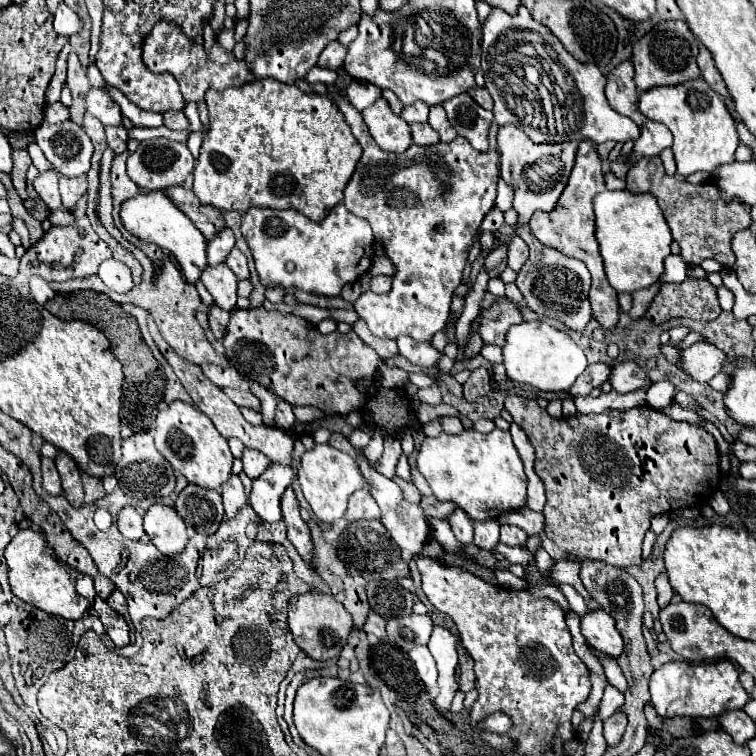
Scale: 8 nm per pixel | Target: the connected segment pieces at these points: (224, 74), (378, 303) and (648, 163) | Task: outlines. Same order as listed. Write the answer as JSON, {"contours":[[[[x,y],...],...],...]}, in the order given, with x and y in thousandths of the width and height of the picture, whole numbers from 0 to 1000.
{"contours":[[[[210,28],[202,33],[197,46],[189,52],[189,81],[202,97],[226,97],[237,115],[245,136],[271,134],[271,120],[279,115],[303,115],[337,107],[324,81],[313,81],[306,67],[298,67],[284,52],[279,65],[271,65],[269,57],[247,49],[237,33],[229,28]]],[[[433,112],[433,120],[443,134],[446,144],[454,149],[459,165],[464,168],[464,176],[480,194],[475,218],[456,250],[454,269],[467,284],[475,284],[488,292],[493,311],[509,319],[509,335],[525,353],[517,385],[512,390],[500,390],[492,385],[479,388],[467,401],[468,410],[488,430],[491,440],[499,446],[501,440],[507,440],[515,448],[525,448],[533,440],[541,440],[544,446],[549,446],[549,451],[570,451],[570,446],[589,433],[597,390],[599,382],[607,377],[618,332],[626,327],[626,316],[631,313],[631,303],[639,287],[655,271],[657,237],[660,237],[660,202],[652,197],[642,202],[628,200],[620,192],[620,187],[612,187],[612,181],[602,181],[597,189],[581,187],[575,192],[565,192],[565,197],[554,192],[544,192],[533,205],[512,202],[501,197],[501,192],[493,187],[470,139],[456,126],[451,126],[443,112]]],[[[851,208],[843,213],[843,218],[829,229],[829,250],[835,253],[835,242],[843,245],[843,242],[851,242],[853,247],[853,255],[861,255],[866,258],[872,274],[877,276],[877,284],[888,300],[888,311],[890,316],[898,321],[901,327],[901,340],[909,351],[925,351],[930,343],[946,343],[951,345],[956,353],[970,353],[972,351],[972,340],[967,335],[967,313],[978,306],[978,303],[985,303],[991,295],[993,295],[993,287],[991,287],[991,274],[978,269],[978,266],[964,266],[964,269],[956,269],[951,266],[951,261],[946,261],[946,245],[940,245],[940,239],[933,239],[927,245],[914,245],[909,239],[898,239],[896,234],[885,234],[877,229],[877,216],[872,208]]]]}

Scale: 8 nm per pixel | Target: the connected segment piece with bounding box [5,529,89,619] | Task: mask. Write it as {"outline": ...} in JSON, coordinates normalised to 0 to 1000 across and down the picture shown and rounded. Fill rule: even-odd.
{"outline":[[[28,700],[7,724],[7,742],[12,753],[12,776],[28,795],[86,819],[107,819],[107,813],[118,806],[118,795],[99,782],[99,769],[91,761],[91,750],[65,731],[54,702]]]}

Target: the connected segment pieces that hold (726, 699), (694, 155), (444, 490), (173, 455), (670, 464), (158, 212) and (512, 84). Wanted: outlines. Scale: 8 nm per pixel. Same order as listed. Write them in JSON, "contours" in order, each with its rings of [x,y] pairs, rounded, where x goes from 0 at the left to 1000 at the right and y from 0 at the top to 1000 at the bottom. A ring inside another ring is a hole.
{"contours":[[[[943,874],[943,877],[877,877],[864,888],[858,901],[861,930],[874,948],[896,946],[925,946],[925,948],[948,948],[967,938],[980,938],[991,927],[991,919],[978,903],[975,885],[967,874]]],[[[927,102],[888,115],[861,115],[845,126],[845,147],[864,160],[874,160],[890,176],[890,202],[896,229],[909,234],[922,226],[943,229],[951,218],[972,210],[978,192],[975,165],[967,155],[956,128],[951,128]]],[[[655,565],[649,573],[639,575],[615,567],[607,575],[581,573],[578,578],[562,578],[552,602],[552,620],[578,660],[602,665],[626,689],[652,687],[671,676],[694,671],[697,628],[673,570]]],[[[229,530],[221,541],[209,545],[205,560],[205,591],[231,623],[247,631],[250,639],[269,642],[274,647],[290,647],[303,634],[308,602],[300,581],[284,567],[274,549],[250,533]]],[[[673,522],[668,541],[679,557],[697,573],[708,591],[708,626],[721,642],[724,665],[721,708],[745,729],[761,731],[766,742],[784,739],[819,750],[848,745],[848,718],[858,700],[858,687],[869,679],[885,679],[903,671],[922,671],[951,647],[951,597],[943,575],[917,560],[890,557],[858,536],[829,544],[800,544],[792,549],[763,546],[758,552],[729,552],[705,525]]],[[[216,253],[184,255],[173,266],[165,266],[160,276],[160,287],[165,300],[173,308],[179,308],[184,316],[200,319],[213,329],[221,329],[226,337],[231,337],[245,369],[253,377],[258,377],[266,369],[266,361],[274,353],[274,316],[258,300],[258,295],[229,271],[229,266]]],[[[689,9],[681,22],[665,17],[663,12],[652,12],[649,20],[642,25],[642,30],[639,30],[639,57],[636,57],[636,91],[639,91],[639,97],[642,97],[642,115],[647,118],[647,123],[649,123],[649,128],[652,128],[652,163],[657,163],[657,165],[679,163],[679,165],[684,165],[687,171],[692,171],[708,189],[745,189],[745,187],[771,187],[771,184],[782,184],[784,189],[798,189],[798,187],[827,189],[827,187],[832,187],[832,184],[840,187],[840,184],[848,179],[848,173],[845,173],[845,168],[840,165],[840,160],[835,160],[835,157],[827,155],[827,152],[813,149],[813,147],[806,142],[806,136],[803,136],[803,131],[800,131],[800,123],[798,123],[798,118],[800,118],[800,102],[798,102],[798,97],[792,94],[792,89],[790,89],[790,86],[766,83],[761,75],[755,75],[755,73],[747,67],[747,62],[742,60],[742,54],[739,54],[731,44],[726,44],[726,38],[724,38],[721,33],[710,30],[694,9]]]]}

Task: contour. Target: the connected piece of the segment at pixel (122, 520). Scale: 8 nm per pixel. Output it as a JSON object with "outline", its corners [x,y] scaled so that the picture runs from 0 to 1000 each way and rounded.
{"outline":[[[168,668],[168,671],[163,671],[163,673],[157,676],[157,681],[155,681],[155,694],[157,694],[157,702],[163,705],[165,713],[181,716],[181,713],[187,713],[187,710],[192,708],[192,702],[189,702],[189,684],[187,684],[187,679],[184,679],[179,671],[173,671],[173,668]]]}

